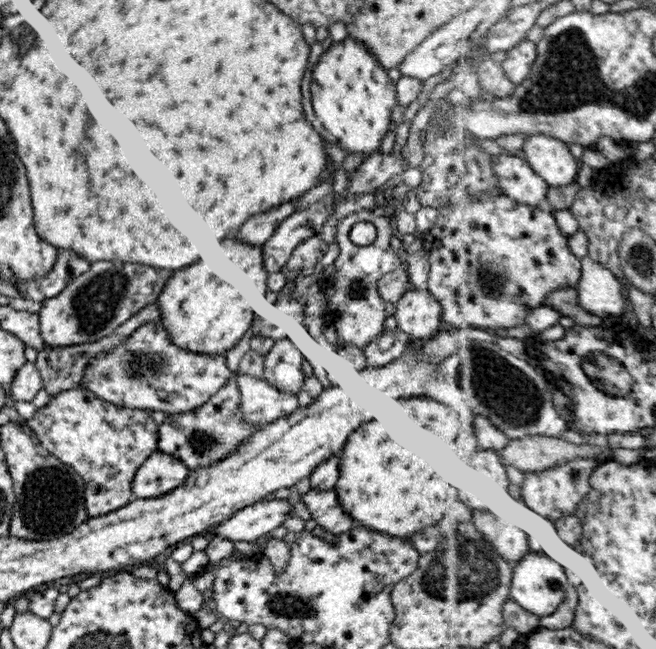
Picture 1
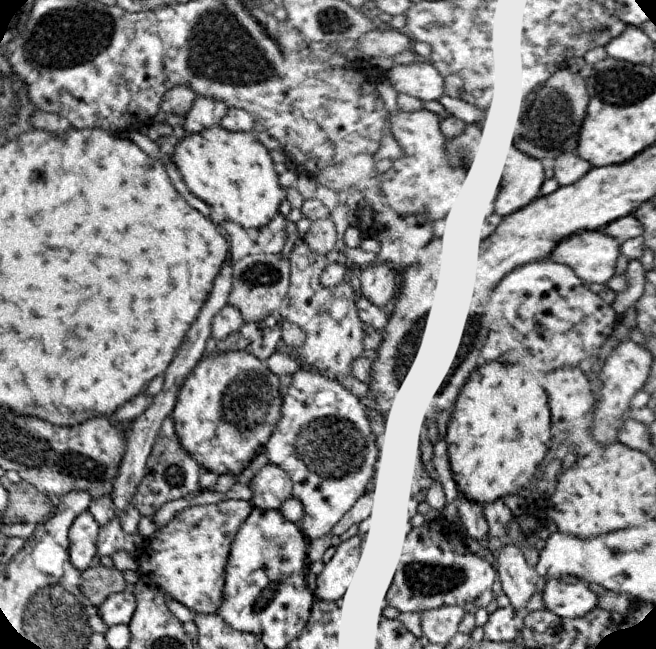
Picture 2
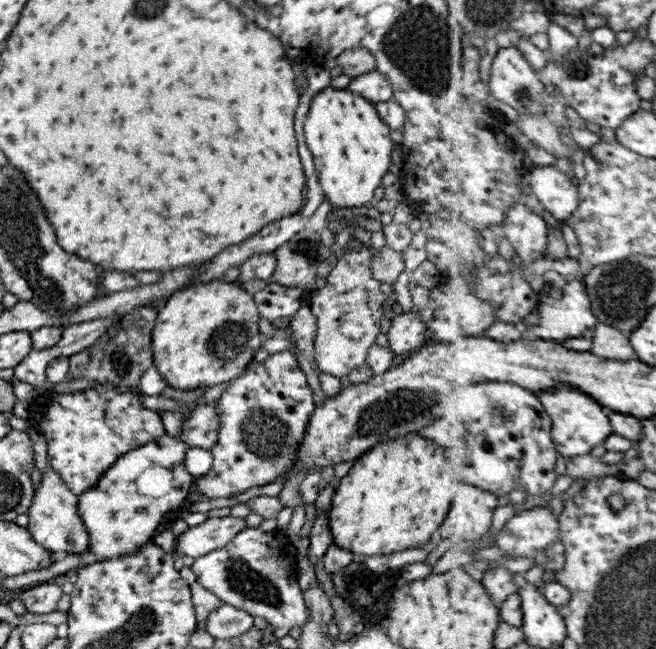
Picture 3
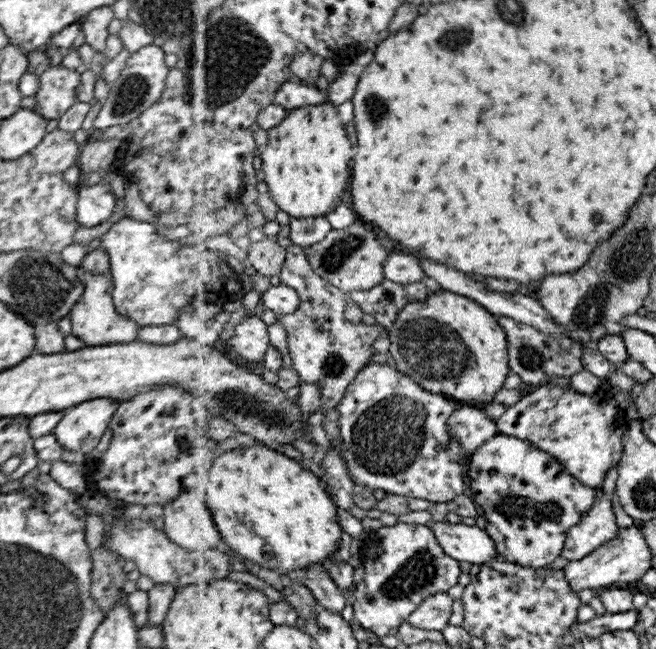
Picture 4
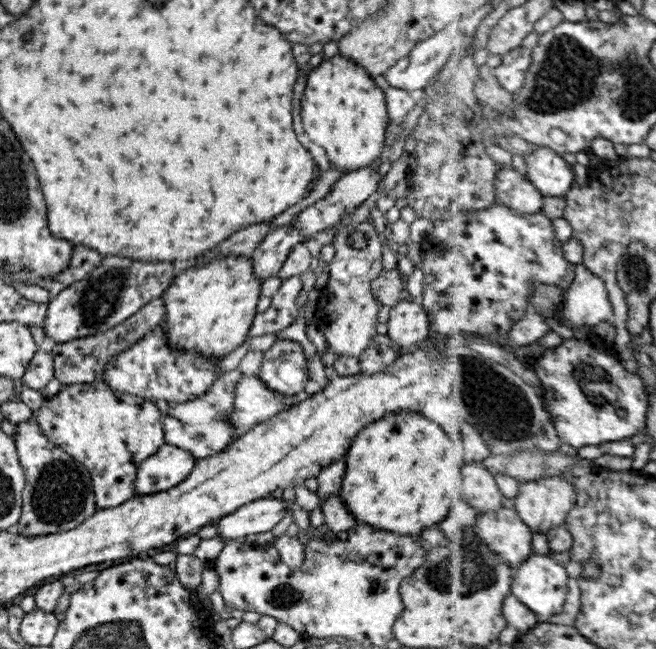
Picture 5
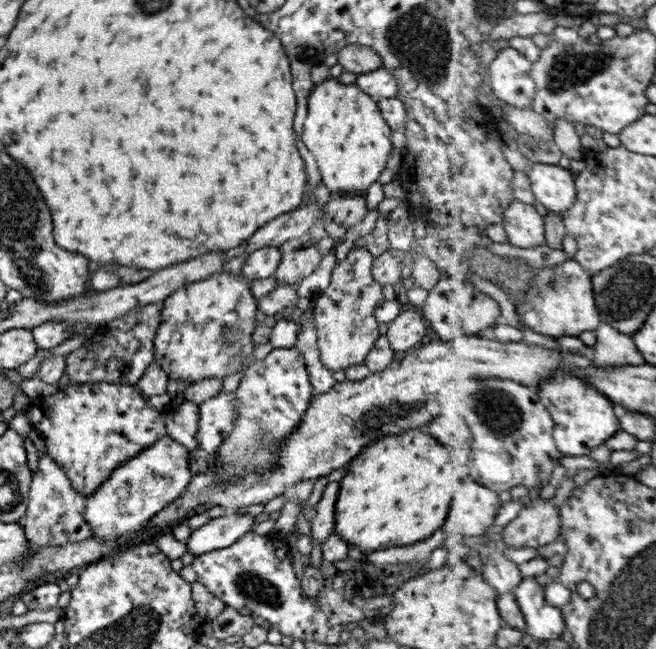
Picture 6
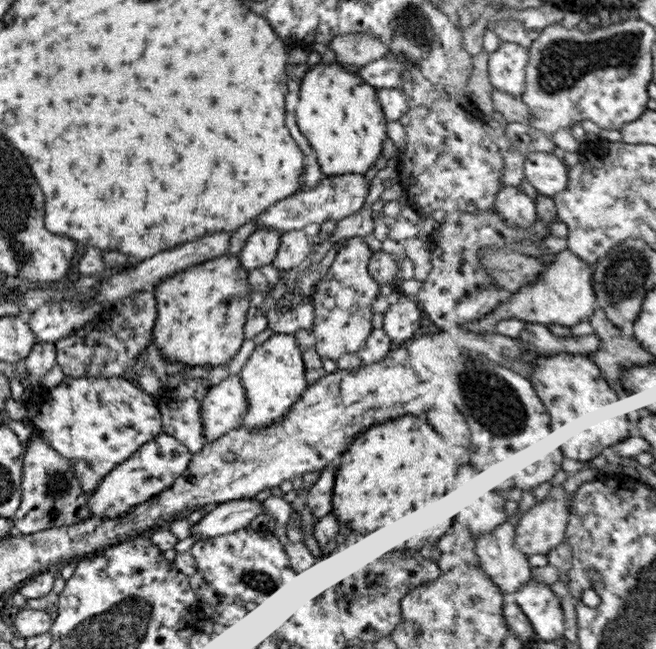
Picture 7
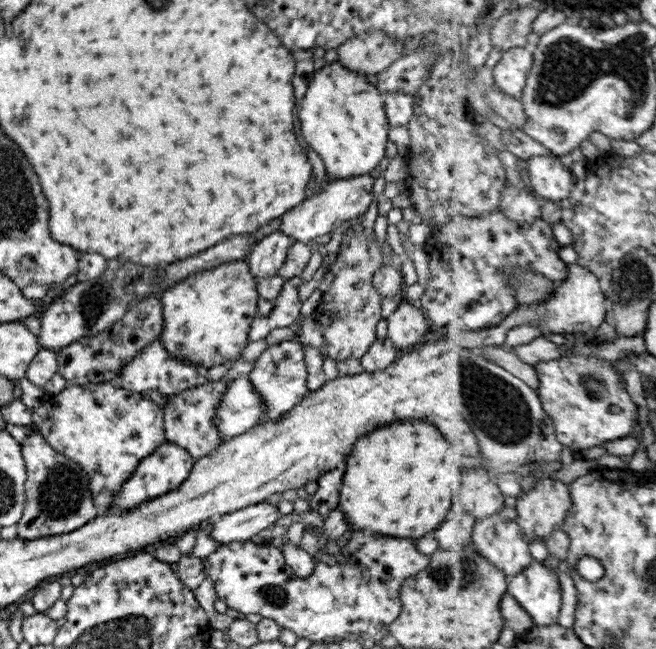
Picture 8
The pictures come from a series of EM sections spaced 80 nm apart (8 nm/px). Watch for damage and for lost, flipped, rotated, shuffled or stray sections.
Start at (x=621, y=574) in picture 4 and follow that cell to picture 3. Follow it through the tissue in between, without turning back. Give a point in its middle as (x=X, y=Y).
(x=6, y=549)

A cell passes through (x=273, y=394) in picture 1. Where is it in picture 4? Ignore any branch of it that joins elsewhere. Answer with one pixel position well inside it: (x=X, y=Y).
(x=471, y=427)

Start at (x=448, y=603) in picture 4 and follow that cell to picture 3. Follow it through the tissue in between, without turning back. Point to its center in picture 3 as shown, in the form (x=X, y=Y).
(x=226, y=623)

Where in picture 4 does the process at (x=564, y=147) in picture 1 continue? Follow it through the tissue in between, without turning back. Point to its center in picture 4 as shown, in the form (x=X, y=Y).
(x=94, y=204)

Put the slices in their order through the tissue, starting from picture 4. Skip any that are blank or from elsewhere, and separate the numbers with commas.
4, 2, 3, 6, 7, 8, 5, 1

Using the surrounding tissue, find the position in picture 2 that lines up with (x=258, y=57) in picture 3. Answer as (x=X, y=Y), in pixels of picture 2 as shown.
(x=96, y=153)

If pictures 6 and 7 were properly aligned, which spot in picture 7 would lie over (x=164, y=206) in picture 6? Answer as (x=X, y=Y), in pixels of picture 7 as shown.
(x=157, y=193)

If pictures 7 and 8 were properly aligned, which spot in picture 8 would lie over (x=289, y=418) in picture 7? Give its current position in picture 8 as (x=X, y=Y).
(x=293, y=425)

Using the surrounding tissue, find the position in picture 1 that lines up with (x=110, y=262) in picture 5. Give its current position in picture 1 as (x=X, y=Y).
(x=101, y=271)

